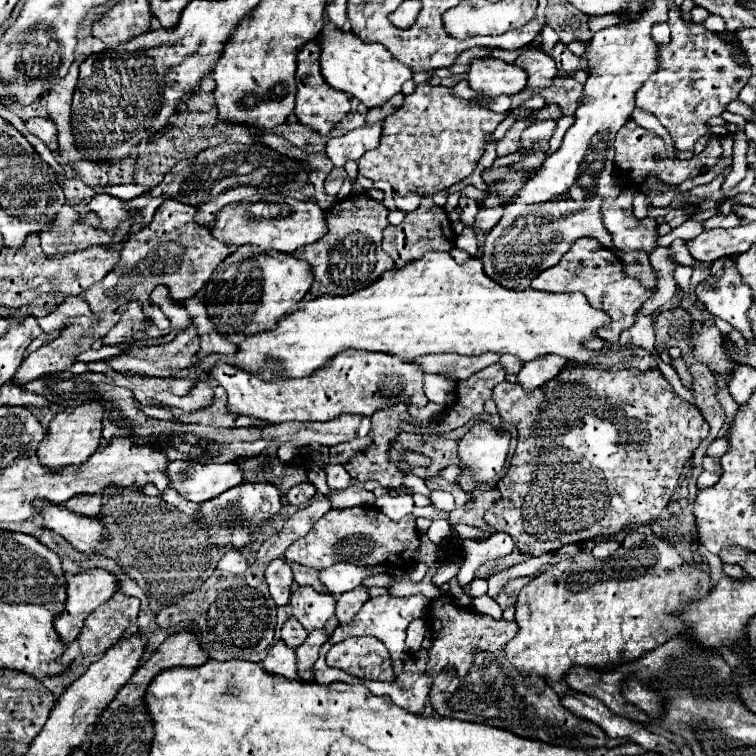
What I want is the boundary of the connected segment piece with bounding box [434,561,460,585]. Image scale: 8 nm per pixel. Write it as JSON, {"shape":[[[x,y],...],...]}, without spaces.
{"shape":[[[452,561],[452,565],[444,565],[444,569],[440,569],[440,571],[434,575],[434,583],[436,583],[436,585],[442,585],[442,583],[450,581],[450,579],[456,575],[458,567],[460,567],[460,565],[458,565],[456,561]]]}

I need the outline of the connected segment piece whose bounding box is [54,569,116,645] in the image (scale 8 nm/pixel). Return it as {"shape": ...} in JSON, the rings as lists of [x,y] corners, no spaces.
{"shape":[[[90,569],[68,579],[64,611],[54,619],[54,629],[64,645],[70,645],[78,637],[84,617],[108,601],[114,591],[116,579],[106,569]]]}

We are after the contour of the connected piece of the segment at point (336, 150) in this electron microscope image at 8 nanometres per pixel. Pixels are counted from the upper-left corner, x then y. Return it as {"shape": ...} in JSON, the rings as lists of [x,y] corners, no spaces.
{"shape":[[[382,121],[358,127],[342,137],[328,139],[326,155],[336,167],[342,167],[350,159],[358,161],[366,151],[374,149],[380,143],[380,133],[382,133]]]}

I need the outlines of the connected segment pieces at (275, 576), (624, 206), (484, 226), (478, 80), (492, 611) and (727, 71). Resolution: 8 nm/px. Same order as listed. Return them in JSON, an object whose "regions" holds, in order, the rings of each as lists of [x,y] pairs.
{"regions":[[[[284,557],[274,559],[266,569],[266,583],[276,605],[286,605],[290,599],[290,585],[294,583],[292,567]]],[[[624,189],[616,199],[606,199],[602,205],[604,227],[614,237],[614,245],[622,251],[644,249],[652,251],[656,247],[656,221],[654,219],[636,219],[632,213],[632,201],[636,191]]],[[[480,209],[478,215],[476,215],[476,229],[480,229],[482,233],[488,233],[502,217],[502,211],[500,209]]],[[[494,57],[474,59],[468,69],[468,83],[476,93],[486,97],[500,97],[500,95],[514,95],[526,87],[526,73],[524,69],[504,63]]],[[[482,595],[472,600],[472,605],[475,611],[484,613],[494,617],[495,619],[503,618],[503,610],[500,606],[488,595]]],[[[670,1],[668,27],[672,39],[670,43],[658,45],[658,71],[636,91],[636,107],[656,115],[670,133],[676,149],[688,151],[710,131],[708,119],[722,115],[728,103],[738,97],[752,71],[744,49],[736,53],[734,45],[724,41],[720,33],[708,31],[692,19],[686,21],[674,1]]]]}

